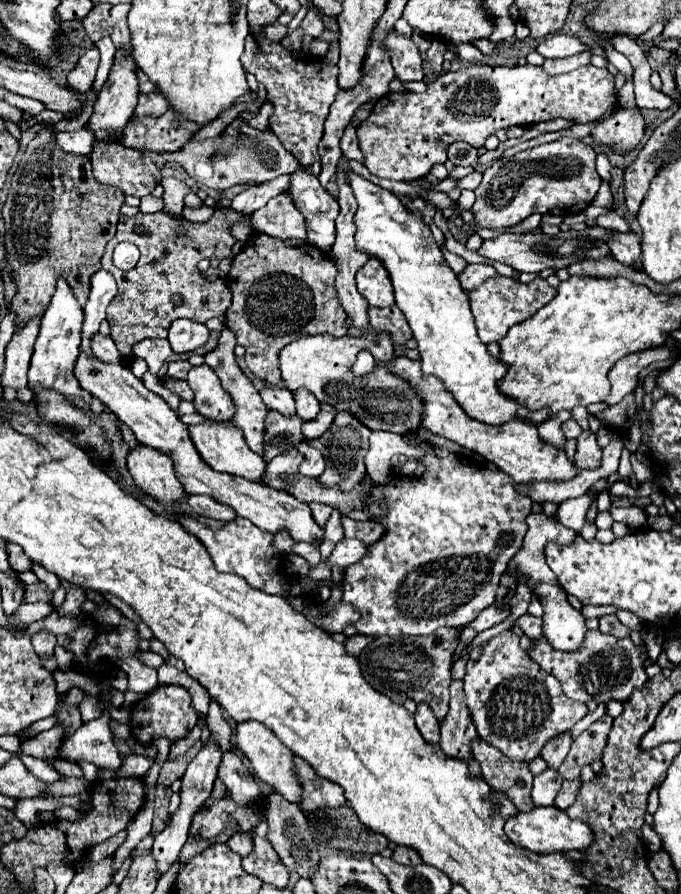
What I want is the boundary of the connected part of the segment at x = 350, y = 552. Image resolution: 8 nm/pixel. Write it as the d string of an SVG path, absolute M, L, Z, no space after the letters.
M343 538L341 542L337 542L331 558L329 558L329 566L331 564L337 564L341 568L347 568L351 564L357 564L363 556L367 554L367 544L363 544L361 540L355 540L355 538Z

